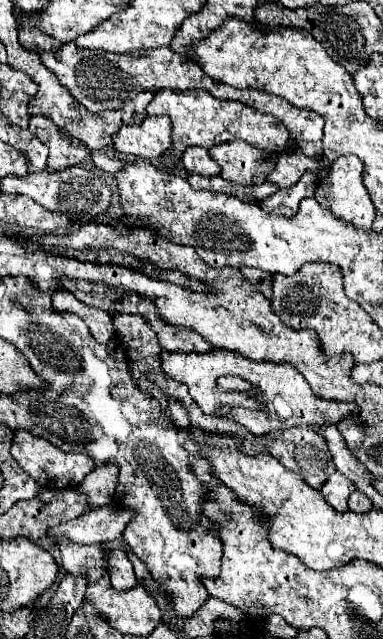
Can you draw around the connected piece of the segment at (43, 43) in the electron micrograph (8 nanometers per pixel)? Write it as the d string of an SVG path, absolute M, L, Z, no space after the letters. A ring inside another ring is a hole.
M31 18L25 20L23 24L25 26L19 30L19 42L27 50L33 50L33 52L39 54L39 52L57 52L63 46L63 42L57 42L53 36L47 36L47 34L39 32Z

